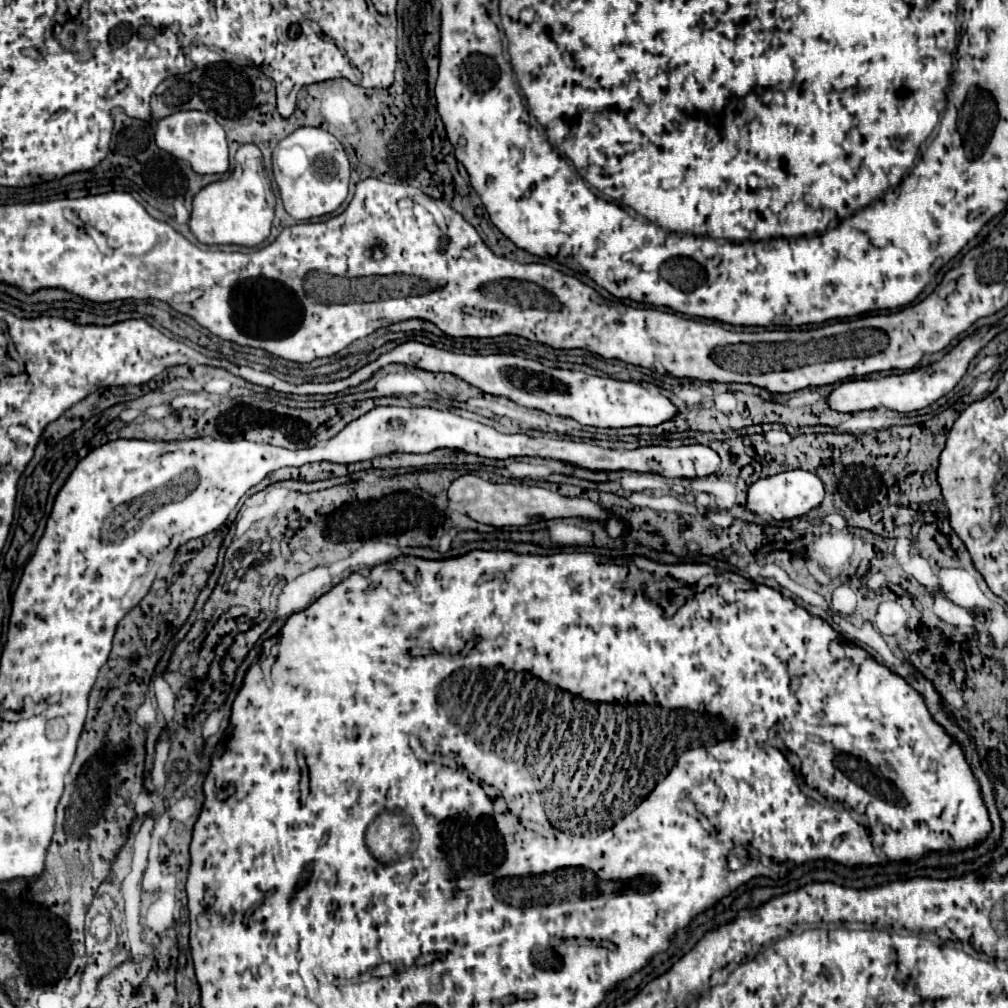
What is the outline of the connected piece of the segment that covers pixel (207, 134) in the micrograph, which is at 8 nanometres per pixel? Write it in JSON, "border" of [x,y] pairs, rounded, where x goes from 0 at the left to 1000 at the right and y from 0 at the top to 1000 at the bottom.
{"border":[[[183,109],[157,120],[157,146],[188,162],[188,166],[198,174],[224,172],[226,170],[226,140],[220,124],[202,110]]]}

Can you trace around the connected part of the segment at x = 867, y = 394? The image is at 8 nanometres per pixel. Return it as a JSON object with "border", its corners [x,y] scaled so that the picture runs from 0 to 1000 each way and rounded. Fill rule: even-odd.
{"border":[[[982,326],[976,334],[970,334],[970,330],[956,334],[948,344],[944,344],[933,358],[895,370],[895,372],[881,372],[875,374],[871,378],[865,376],[855,376],[855,378],[839,378],[835,380],[831,386],[827,386],[821,394],[821,402],[829,408],[835,410],[847,410],[847,408],[855,408],[855,406],[869,406],[869,404],[879,404],[885,408],[893,408],[893,410],[901,410],[901,408],[909,408],[909,406],[917,406],[921,402],[925,402],[927,398],[931,398],[935,392],[942,390],[950,378],[954,376],[954,372],[958,370],[962,358],[968,354],[968,350],[978,344],[978,340],[990,330],[990,326]]]}

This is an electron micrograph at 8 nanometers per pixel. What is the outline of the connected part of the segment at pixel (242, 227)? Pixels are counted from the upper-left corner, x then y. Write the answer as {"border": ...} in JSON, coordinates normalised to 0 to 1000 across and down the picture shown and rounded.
{"border":[[[240,144],[234,152],[234,166],[224,180],[204,184],[190,199],[188,227],[204,243],[258,243],[266,233],[272,217],[274,199],[266,174],[262,172],[260,152],[254,144]]]}

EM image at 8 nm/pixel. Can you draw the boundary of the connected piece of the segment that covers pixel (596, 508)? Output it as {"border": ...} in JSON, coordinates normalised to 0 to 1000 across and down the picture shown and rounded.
{"border":[[[458,471],[452,477],[448,477],[444,485],[444,495],[450,499],[456,499],[468,515],[490,521],[490,523],[502,523],[502,521],[524,521],[536,515],[554,515],[554,513],[579,513],[579,515],[605,515],[609,513],[607,507],[597,505],[595,501],[587,499],[585,495],[567,495],[554,489],[548,489],[538,483],[530,481],[516,481],[516,479],[504,479],[504,481],[490,481],[484,479],[472,471]]]}

